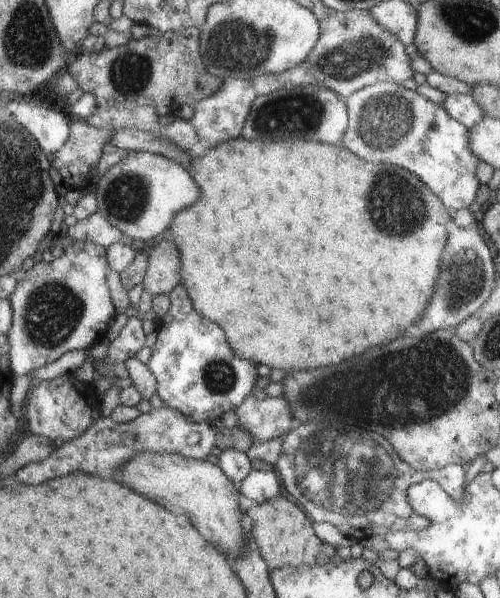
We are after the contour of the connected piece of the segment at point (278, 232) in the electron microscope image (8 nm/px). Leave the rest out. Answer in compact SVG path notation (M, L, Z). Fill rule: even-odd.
M234 139L226 145L220 143L206 155L192 159L188 165L188 173L198 183L202 199L178 213L178 217L170 225L168 239L178 249L179 279L182 279L194 311L222 327L234 355L244 357L252 363L262 363L270 369L284 371L334 365L344 359L356 357L370 347L378 347L400 337L402 331L422 315L438 277L440 253L446 241L448 225L452 222L452 214L444 209L440 200L413 173L392 165L370 165L350 151L342 149L340 145L326 145L302 139L268 143Z

